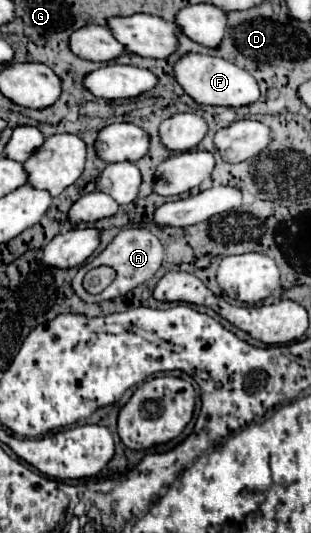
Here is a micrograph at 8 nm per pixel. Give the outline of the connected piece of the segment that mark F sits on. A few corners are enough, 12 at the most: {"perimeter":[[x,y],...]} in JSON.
{"perimeter":[[187,52],[175,82],[201,106],[245,106],[255,78],[215,56]]}

